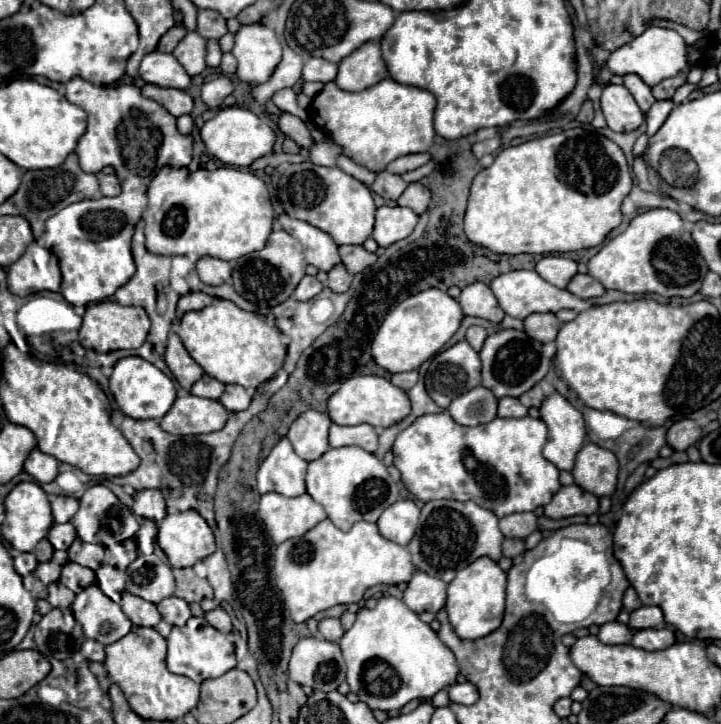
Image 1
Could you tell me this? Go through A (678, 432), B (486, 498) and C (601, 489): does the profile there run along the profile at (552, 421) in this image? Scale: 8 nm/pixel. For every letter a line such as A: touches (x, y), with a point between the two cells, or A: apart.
A: apart
B: touches (545, 444)
C: touches (577, 454)

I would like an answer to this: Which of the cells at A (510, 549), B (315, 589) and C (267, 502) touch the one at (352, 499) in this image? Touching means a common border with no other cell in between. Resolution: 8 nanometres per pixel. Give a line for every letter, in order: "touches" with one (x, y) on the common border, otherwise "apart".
A: apart
B: touches (351, 526)
C: touches (318, 503)

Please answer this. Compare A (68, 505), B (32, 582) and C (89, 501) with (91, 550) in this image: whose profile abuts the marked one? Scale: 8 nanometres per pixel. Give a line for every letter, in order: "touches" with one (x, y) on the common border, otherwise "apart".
A: apart
B: apart
C: touches (86, 541)

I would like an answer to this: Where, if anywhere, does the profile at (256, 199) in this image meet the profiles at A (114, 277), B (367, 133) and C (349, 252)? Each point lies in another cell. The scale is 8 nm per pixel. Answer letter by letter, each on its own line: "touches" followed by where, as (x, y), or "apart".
A: touches (150, 181)
B: apart
C: apart

